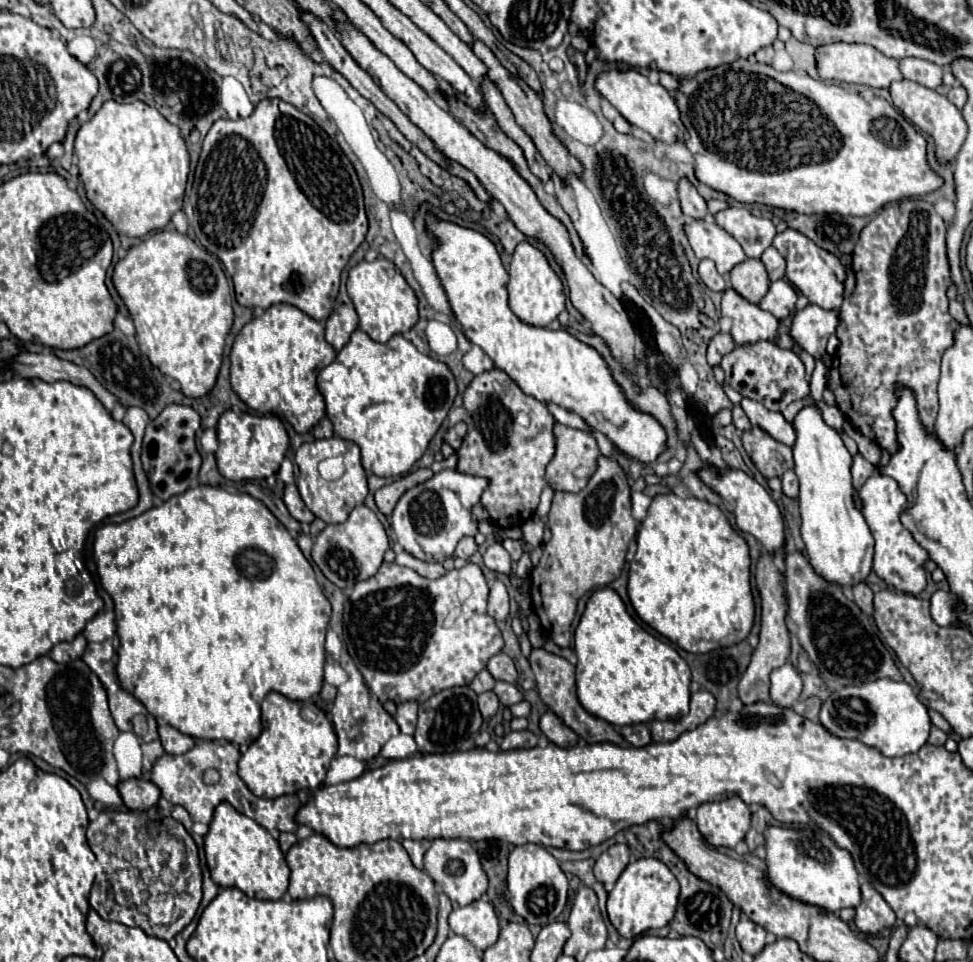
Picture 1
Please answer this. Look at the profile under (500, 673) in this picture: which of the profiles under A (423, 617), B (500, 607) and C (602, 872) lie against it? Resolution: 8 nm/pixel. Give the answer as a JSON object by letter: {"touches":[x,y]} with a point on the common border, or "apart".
{"A":{"touches":[491,656]},"B":"apart","C":"apart"}

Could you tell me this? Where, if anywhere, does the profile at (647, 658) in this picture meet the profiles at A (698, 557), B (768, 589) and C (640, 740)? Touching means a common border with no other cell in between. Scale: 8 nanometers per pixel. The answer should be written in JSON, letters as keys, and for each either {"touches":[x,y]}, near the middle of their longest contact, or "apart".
{"A":{"touches":[667,641]},"B":"apart","C":{"touches":[633,724]}}

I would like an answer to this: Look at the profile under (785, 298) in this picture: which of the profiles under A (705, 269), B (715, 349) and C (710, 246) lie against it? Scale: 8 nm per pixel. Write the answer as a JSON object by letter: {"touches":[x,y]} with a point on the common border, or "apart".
{"A":"apart","B":"apart","C":"apart"}

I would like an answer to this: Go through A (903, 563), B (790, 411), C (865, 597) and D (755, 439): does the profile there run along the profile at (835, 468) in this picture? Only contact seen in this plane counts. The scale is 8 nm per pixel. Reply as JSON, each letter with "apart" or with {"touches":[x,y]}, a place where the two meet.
{"A":{"touches":[872,536]},"B":{"touches":[800,409]},"C":{"touches":[855,584]},"D":{"touches":[792,457]}}

